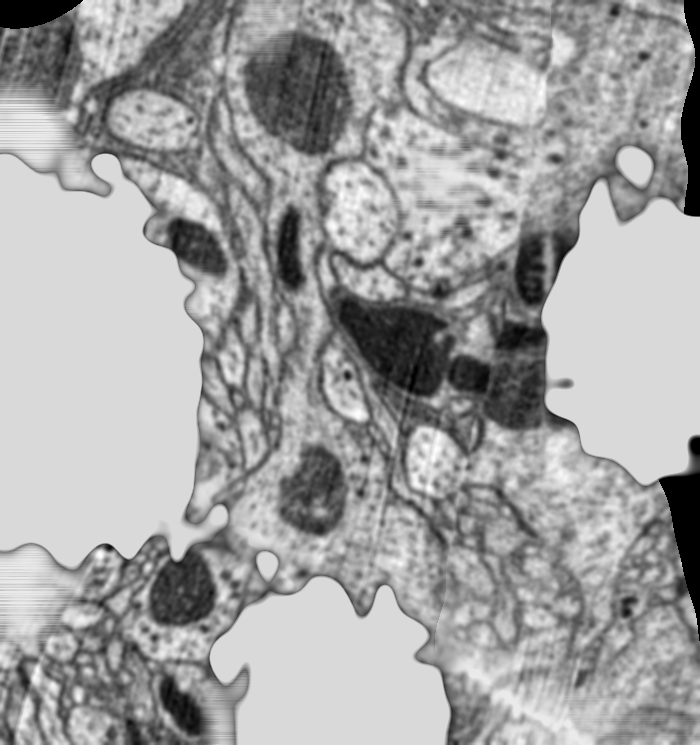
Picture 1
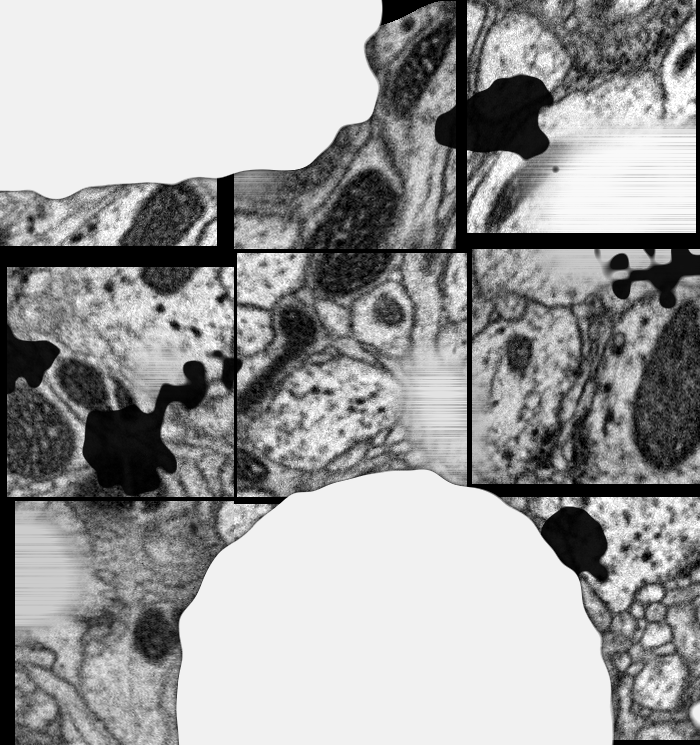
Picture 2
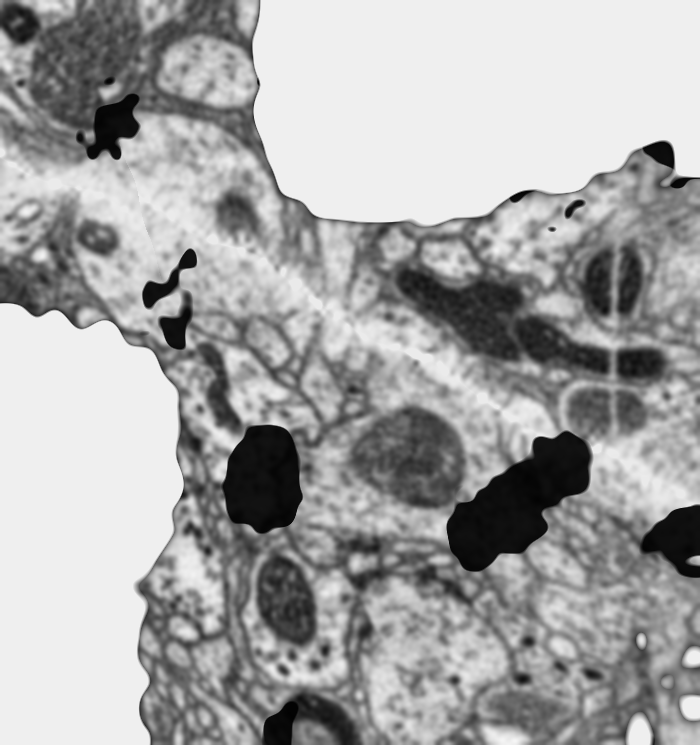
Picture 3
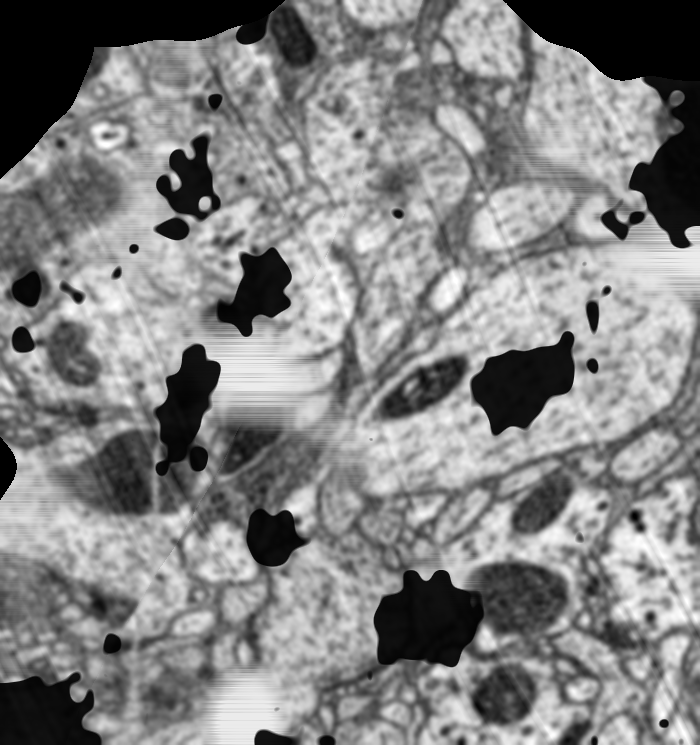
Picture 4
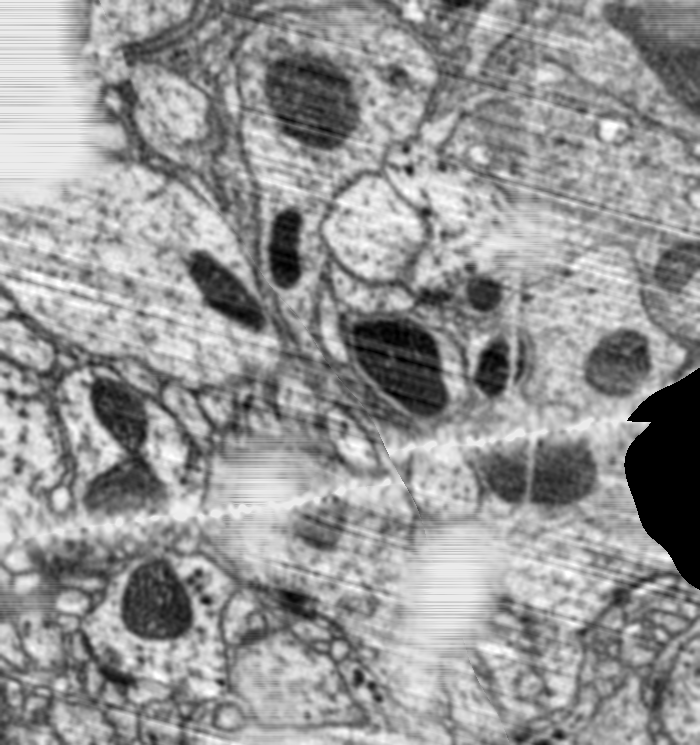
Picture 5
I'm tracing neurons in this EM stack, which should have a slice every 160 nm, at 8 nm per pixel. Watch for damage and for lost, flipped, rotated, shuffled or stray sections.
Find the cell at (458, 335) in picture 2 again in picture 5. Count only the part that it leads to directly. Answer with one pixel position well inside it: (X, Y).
(181, 403)

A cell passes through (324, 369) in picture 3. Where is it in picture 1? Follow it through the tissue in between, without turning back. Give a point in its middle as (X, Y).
(253, 441)

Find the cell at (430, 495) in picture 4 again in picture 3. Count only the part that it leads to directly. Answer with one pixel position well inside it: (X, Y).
(298, 327)

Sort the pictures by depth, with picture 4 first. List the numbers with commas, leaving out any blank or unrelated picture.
4, 5, 1, 3, 2

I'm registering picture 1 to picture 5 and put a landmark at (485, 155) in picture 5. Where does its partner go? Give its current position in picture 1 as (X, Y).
(474, 124)

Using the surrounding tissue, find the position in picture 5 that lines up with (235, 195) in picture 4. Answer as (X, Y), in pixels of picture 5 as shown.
(480, 177)

